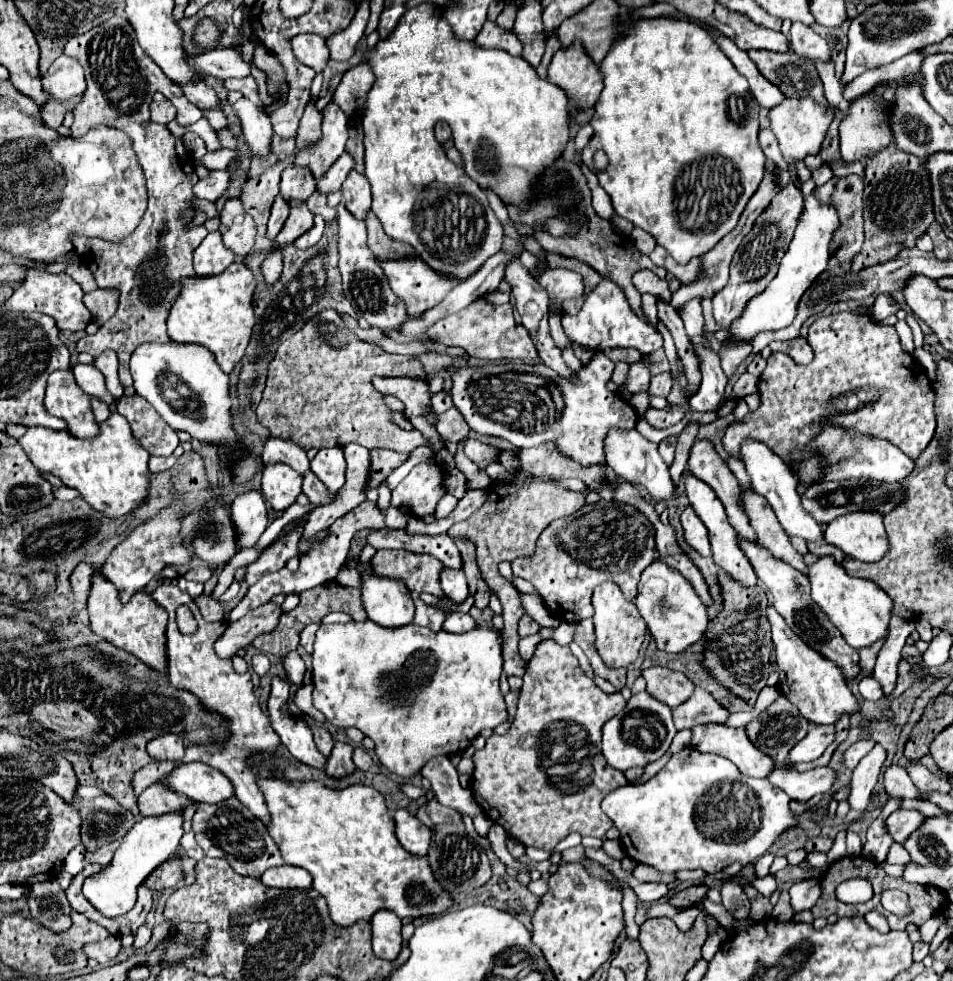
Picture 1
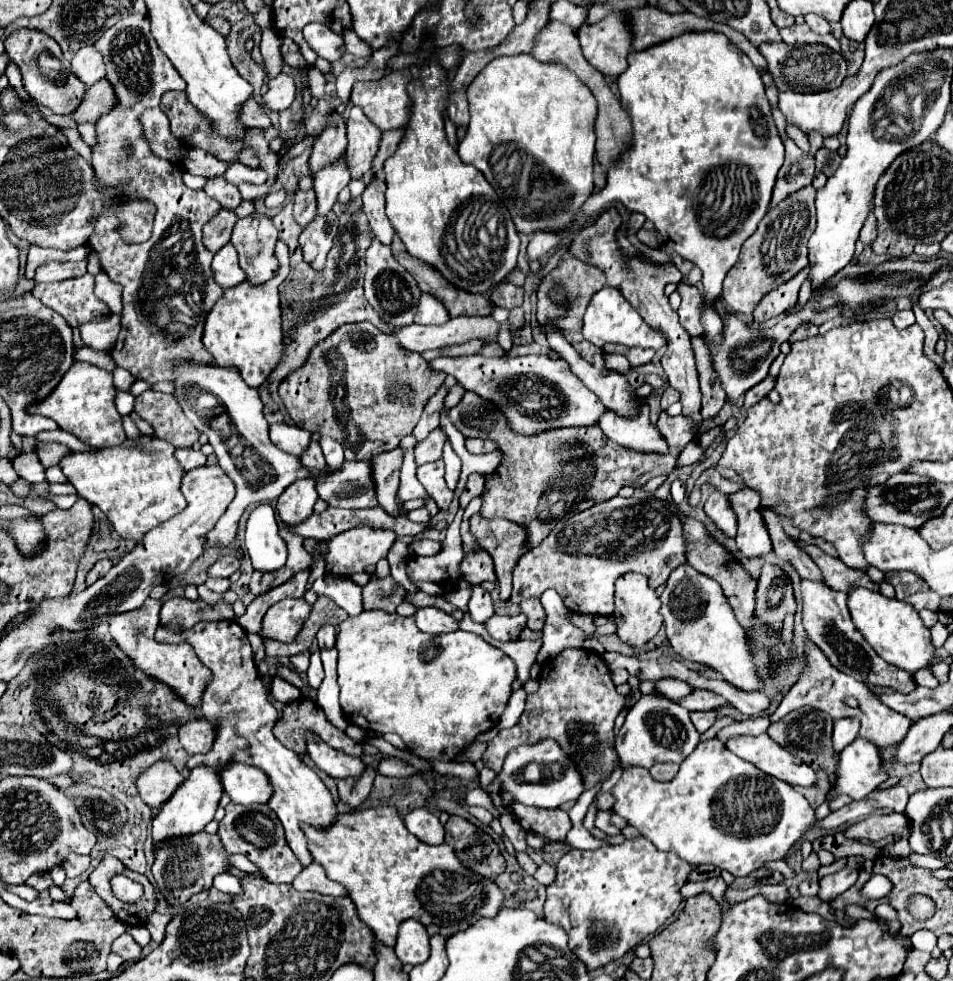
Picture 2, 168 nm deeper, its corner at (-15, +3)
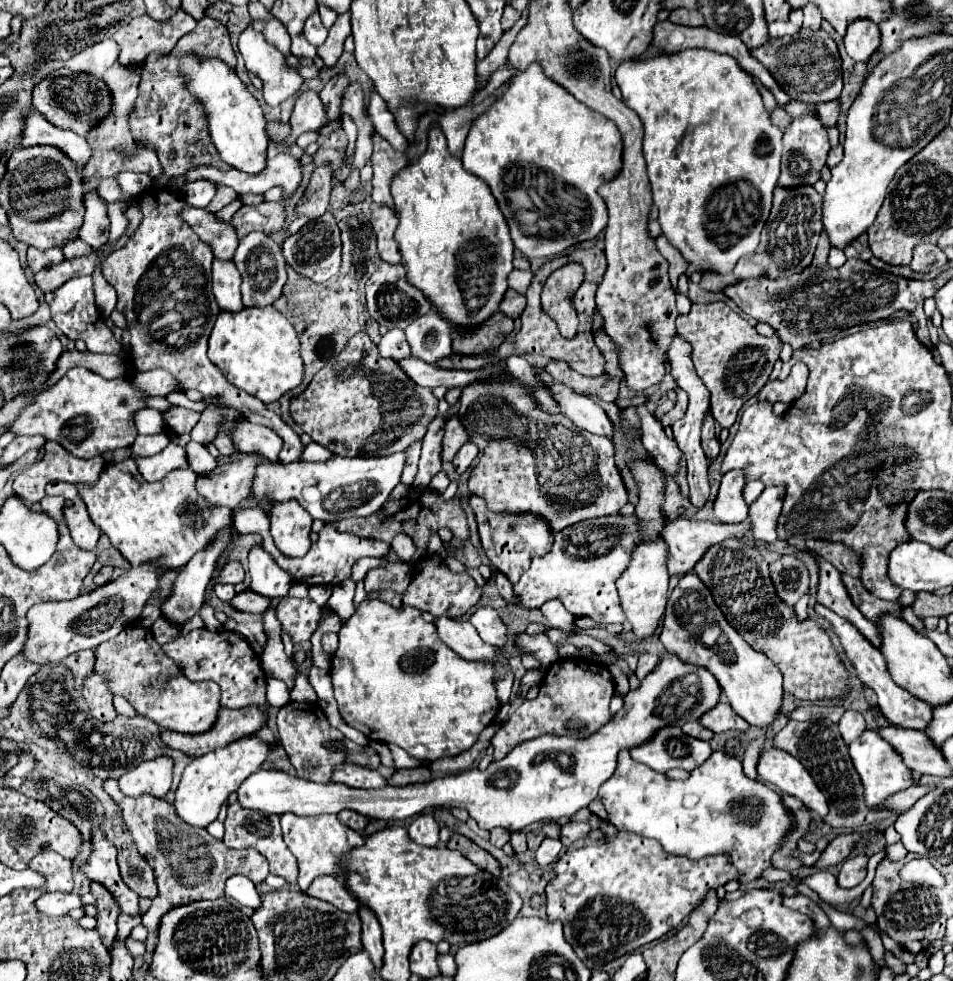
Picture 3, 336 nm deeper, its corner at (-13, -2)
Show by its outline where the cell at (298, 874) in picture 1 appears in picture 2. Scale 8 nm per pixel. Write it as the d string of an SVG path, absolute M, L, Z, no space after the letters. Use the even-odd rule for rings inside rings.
M311 863L303 867L303 871L293 879L291 885L297 891L317 891L323 895L347 895L347 891L339 883L327 879L327 873L319 863Z

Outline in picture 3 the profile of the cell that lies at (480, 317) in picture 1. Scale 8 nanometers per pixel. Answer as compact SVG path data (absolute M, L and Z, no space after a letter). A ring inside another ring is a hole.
M395 328L395 330L389 330L385 336L381 336L381 342L379 342L379 354L383 358L393 358L393 360L403 360L403 358L409 358L411 356L411 348L405 340L405 332Z

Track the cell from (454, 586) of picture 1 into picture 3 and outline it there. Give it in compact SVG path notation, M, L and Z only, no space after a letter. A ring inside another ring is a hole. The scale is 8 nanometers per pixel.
M479 608L471 618L471 624L477 628L483 642L503 648L507 644L507 626L501 622L499 614L493 608Z

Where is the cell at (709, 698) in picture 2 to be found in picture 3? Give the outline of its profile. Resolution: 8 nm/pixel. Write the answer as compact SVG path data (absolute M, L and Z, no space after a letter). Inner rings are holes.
M717 704L717 708L709 710L701 718L701 724L715 734L729 732L729 730L743 734L749 730L749 724L745 724L745 720L741 716L735 716L735 712L733 712L733 708L729 708L729 704Z

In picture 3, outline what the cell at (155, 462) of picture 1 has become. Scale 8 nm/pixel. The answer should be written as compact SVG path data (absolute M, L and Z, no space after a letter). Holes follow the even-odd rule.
M197 442L187 444L187 460L189 460L193 472L197 472L197 474L211 472L217 466L217 460L209 454L209 450Z

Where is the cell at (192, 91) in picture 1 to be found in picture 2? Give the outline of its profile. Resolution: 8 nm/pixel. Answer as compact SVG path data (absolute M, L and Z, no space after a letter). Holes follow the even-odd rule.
M253 99L243 103L243 107L239 107L239 119L243 119L243 123L247 123L247 127L265 129L265 127L271 125L271 121L265 115L265 111Z

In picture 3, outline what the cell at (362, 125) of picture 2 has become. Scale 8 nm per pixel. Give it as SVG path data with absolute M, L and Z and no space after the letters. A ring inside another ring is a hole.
M379 134L373 138L375 150L371 156L373 162L373 202L377 206L385 204L393 208L393 198L391 198L391 180L399 172L399 168L409 166L411 160L407 158L405 152L397 152L391 148L389 142L385 142Z

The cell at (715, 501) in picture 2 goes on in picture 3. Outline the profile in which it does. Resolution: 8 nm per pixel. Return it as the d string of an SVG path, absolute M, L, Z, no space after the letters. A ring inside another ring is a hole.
M729 470L723 480L715 500L715 518L725 524L737 524L749 516L749 506L743 500L745 474L737 470Z

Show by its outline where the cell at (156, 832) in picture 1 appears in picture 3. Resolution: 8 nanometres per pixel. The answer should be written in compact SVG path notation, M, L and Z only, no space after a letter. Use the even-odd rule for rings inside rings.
M245 736L245 738L237 740L235 744L217 748L201 758L195 758L185 768L181 784L175 792L173 804L177 808L177 814L185 822L205 828L209 822L213 822L217 818L219 808L229 798L229 794L235 792L241 786L241 782L247 780L247 776L251 776L253 772L257 772L261 768L267 754L269 754L269 744L261 744L261 740L257 740L257 736Z

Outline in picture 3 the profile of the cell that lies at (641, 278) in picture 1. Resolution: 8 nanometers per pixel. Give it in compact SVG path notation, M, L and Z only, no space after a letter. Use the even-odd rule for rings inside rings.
M725 302L693 304L687 316L677 318L677 334L691 344L695 370L711 392L713 418L721 424L721 428L731 428L741 406L765 386L773 364L779 360L777 354L783 344L777 336L757 336L753 326L735 314Z

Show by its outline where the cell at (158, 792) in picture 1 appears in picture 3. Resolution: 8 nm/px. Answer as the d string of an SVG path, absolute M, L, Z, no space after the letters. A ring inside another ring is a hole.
M167 756L147 760L137 768L129 770L119 778L119 788L125 796L137 798L141 794L151 794L157 798L165 798L171 788L171 772L173 760Z

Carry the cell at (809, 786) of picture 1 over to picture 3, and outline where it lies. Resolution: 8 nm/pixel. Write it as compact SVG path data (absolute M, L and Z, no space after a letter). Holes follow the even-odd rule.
M865 730L859 740L851 742L849 754L851 754L853 766L859 772L861 782L865 786L865 802L871 806L883 804L889 796L905 790L913 784L911 770L905 768L905 762L901 760L901 756L897 756L897 752L893 752L893 746L889 746L887 740L881 740L881 736L877 736L875 730Z

